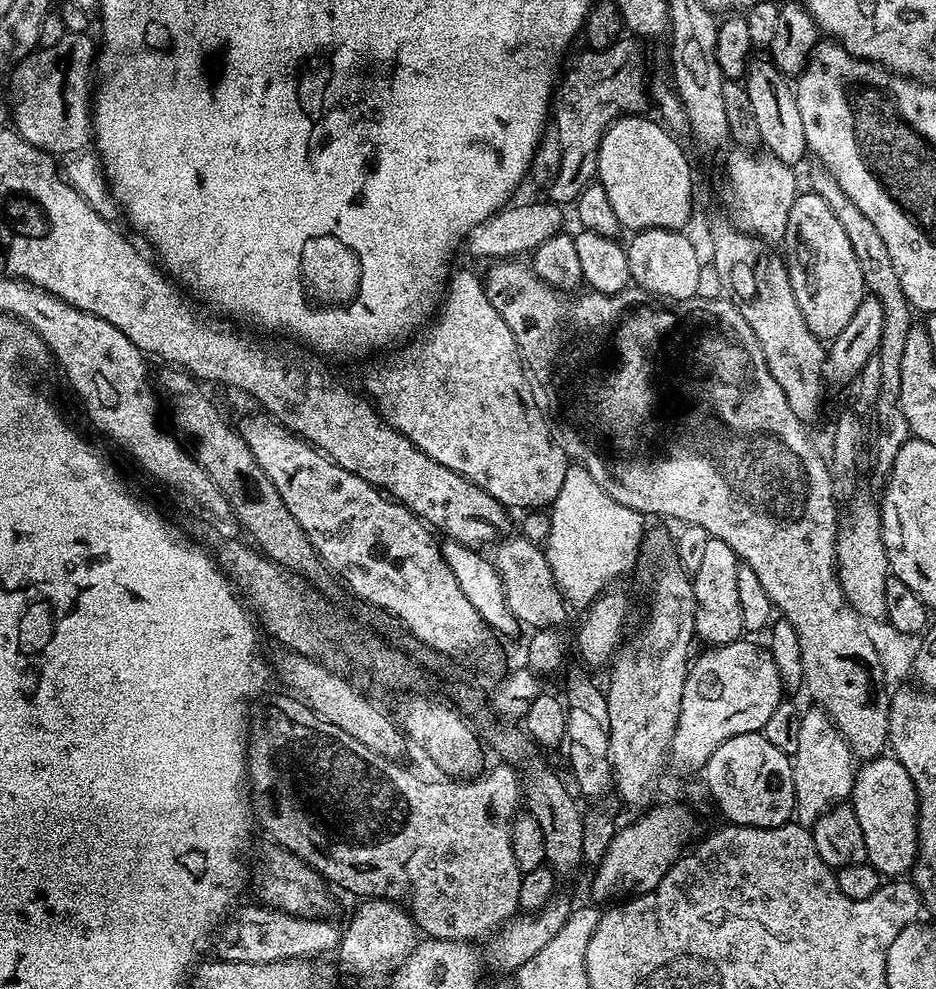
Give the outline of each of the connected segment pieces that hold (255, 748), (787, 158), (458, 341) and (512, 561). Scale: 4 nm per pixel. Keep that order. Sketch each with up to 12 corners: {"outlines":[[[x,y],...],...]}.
{"outlines":[[[292,694],[248,742],[275,843],[425,937],[520,908],[517,769],[435,784]],[[765,62],[743,85],[760,144],[799,165],[809,150],[793,81]],[[453,271],[421,344],[363,391],[509,510],[570,457],[494,310]],[[523,536],[492,561],[507,605],[532,630],[568,608],[547,553]]]}

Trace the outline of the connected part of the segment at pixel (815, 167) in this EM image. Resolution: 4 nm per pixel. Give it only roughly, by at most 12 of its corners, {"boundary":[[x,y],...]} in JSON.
{"boundary":[[824,163],[808,178],[846,231],[867,293],[882,302],[872,442],[880,478],[911,437],[901,410],[912,307],[885,242]]}

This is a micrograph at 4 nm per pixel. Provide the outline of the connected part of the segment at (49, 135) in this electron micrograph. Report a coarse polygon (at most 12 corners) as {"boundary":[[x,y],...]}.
{"boundary":[[65,31],[10,73],[10,124],[53,157],[93,143],[98,48]]}

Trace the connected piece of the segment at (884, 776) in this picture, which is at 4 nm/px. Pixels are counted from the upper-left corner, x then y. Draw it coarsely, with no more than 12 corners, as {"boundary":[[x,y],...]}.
{"boundary":[[891,754],[856,769],[850,803],[867,863],[911,873],[920,799]]}

